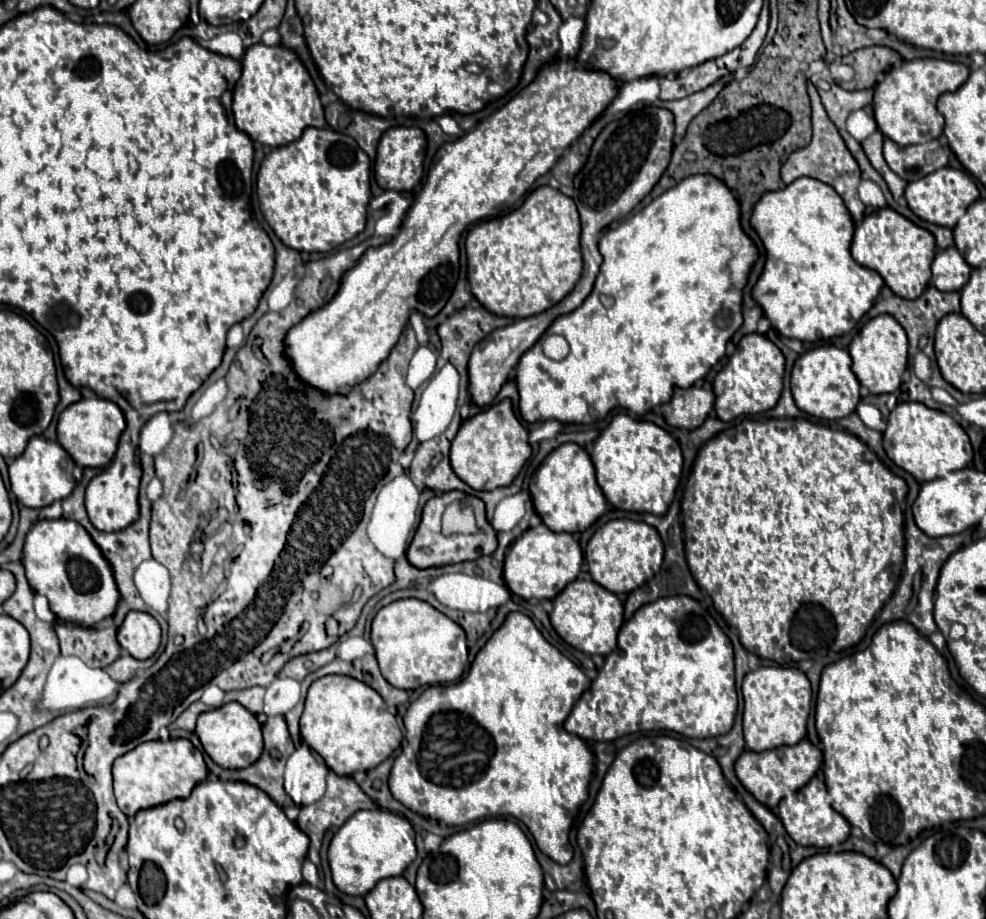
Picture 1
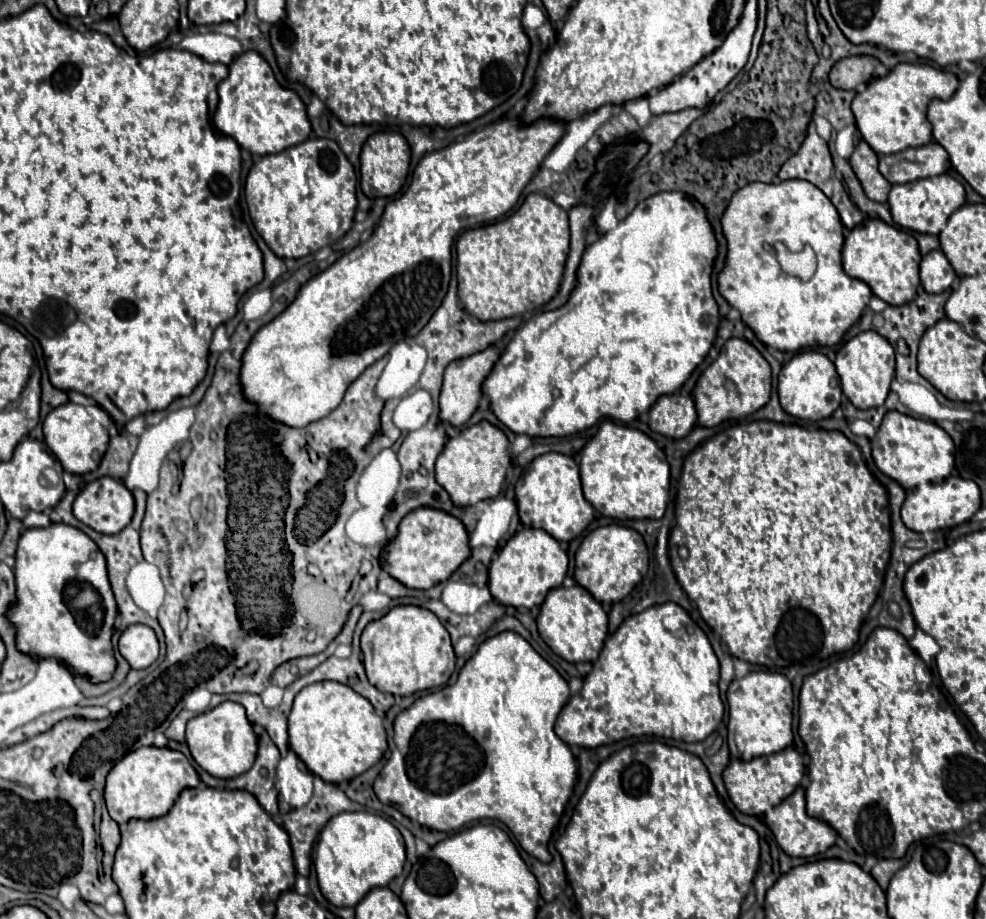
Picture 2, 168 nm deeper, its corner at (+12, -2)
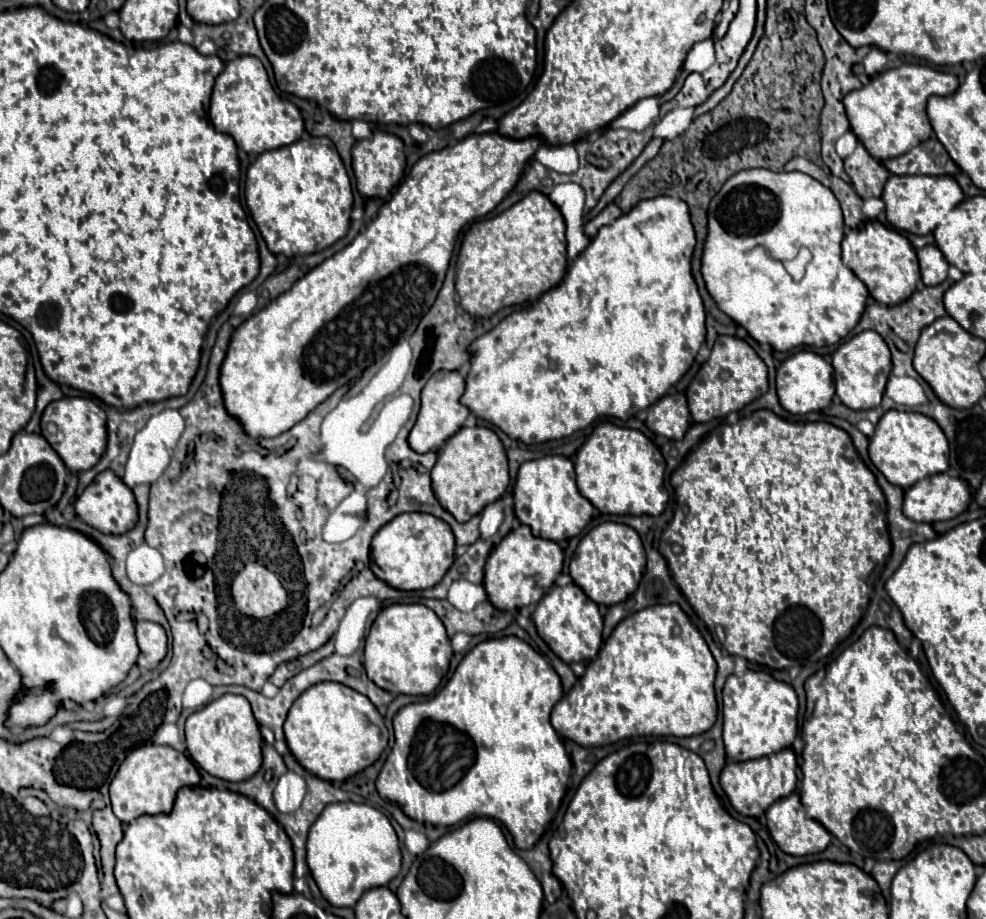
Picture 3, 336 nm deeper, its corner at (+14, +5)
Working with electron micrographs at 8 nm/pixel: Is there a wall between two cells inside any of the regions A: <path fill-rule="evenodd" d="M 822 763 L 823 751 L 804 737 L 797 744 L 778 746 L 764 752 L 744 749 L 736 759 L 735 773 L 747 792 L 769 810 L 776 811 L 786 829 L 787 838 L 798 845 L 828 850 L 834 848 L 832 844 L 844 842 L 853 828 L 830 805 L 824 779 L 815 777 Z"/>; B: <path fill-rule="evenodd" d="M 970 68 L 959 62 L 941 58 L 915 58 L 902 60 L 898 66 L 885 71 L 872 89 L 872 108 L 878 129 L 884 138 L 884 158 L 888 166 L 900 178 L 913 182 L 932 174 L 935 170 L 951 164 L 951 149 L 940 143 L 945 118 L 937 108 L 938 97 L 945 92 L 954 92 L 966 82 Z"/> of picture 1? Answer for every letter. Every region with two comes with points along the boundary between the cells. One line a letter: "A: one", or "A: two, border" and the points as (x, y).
A: two, border (814, 777), (800, 789), (787, 794), (778, 803), (777, 810)
B: two, border (885, 137), (889, 137), (903, 146), (911, 143), (922, 143), (935, 138), (939, 139)

